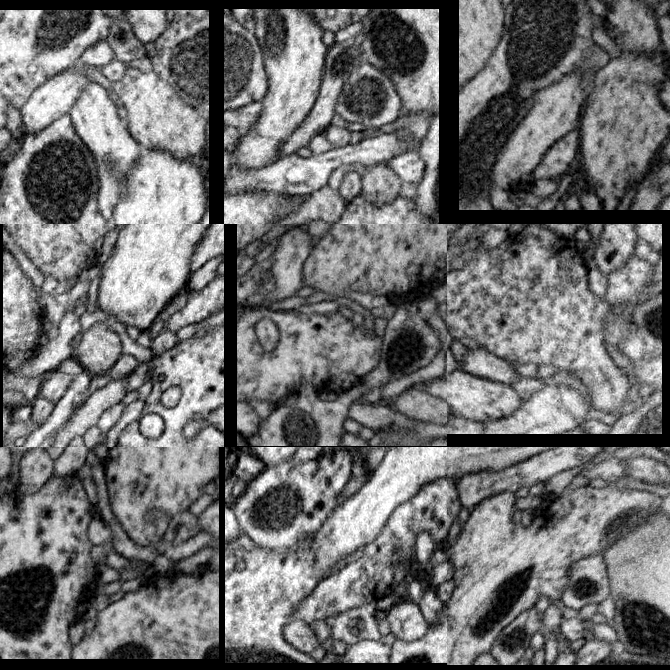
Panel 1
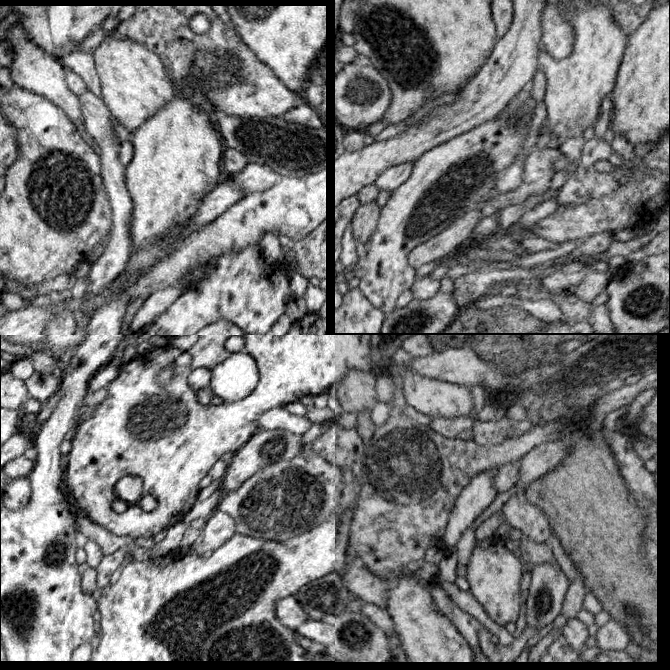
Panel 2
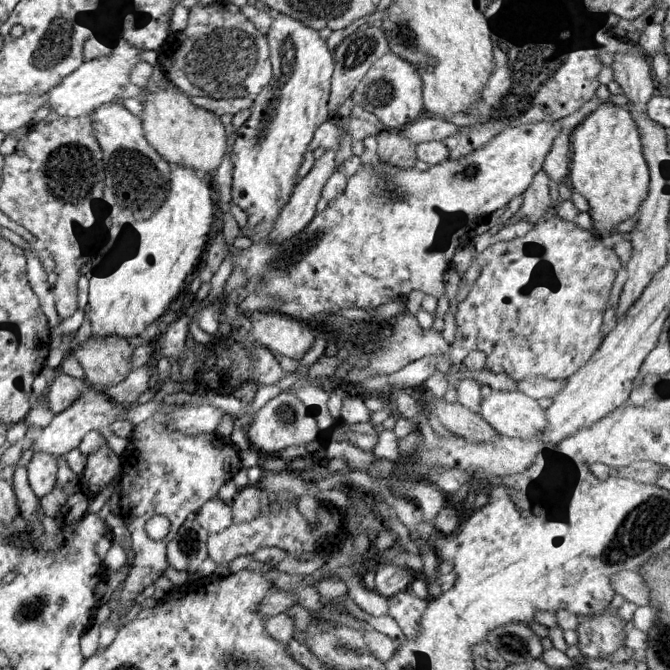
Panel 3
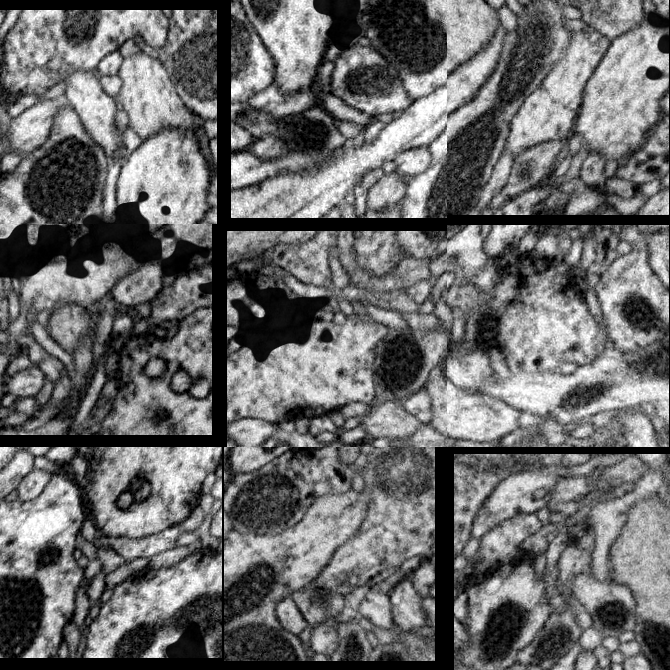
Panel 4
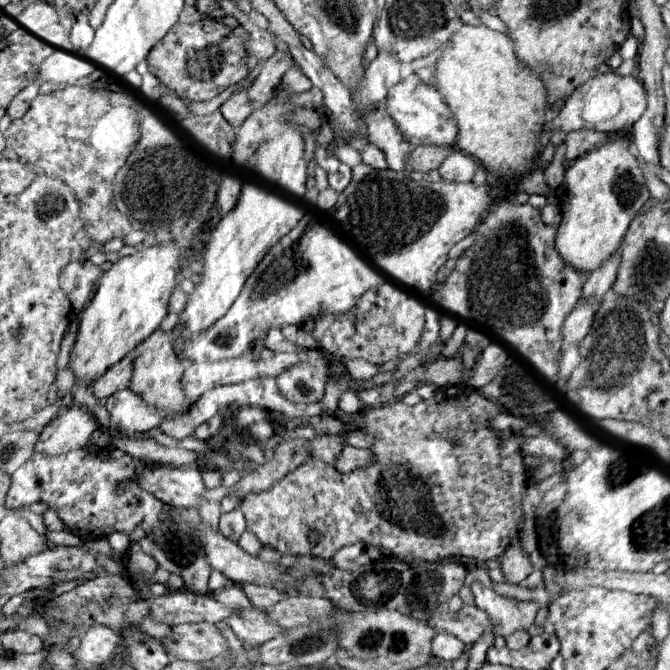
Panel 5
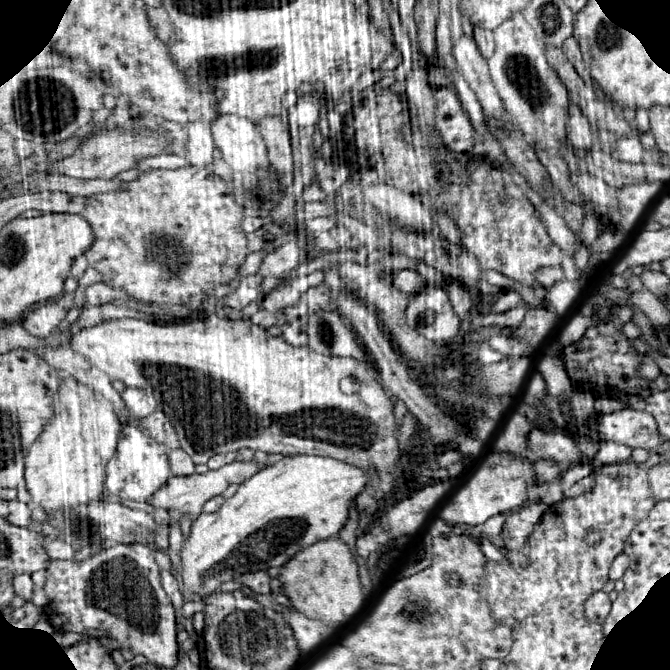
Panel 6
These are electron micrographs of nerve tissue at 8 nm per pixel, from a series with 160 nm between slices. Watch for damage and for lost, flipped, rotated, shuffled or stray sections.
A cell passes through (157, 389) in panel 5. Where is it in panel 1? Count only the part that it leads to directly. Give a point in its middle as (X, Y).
(99, 350)

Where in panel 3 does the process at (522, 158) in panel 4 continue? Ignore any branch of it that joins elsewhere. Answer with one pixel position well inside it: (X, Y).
(556, 165)

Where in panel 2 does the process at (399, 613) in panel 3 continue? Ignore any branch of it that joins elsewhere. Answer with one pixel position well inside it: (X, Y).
(362, 583)

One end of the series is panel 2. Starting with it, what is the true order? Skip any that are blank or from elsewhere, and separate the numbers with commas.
2, 4, 1, 3, 6, 5

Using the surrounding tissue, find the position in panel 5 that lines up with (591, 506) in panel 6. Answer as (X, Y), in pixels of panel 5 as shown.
(34, 363)

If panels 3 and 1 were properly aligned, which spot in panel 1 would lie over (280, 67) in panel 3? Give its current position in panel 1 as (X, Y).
(270, 71)

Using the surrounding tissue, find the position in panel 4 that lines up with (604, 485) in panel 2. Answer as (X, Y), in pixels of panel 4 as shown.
(650, 515)

